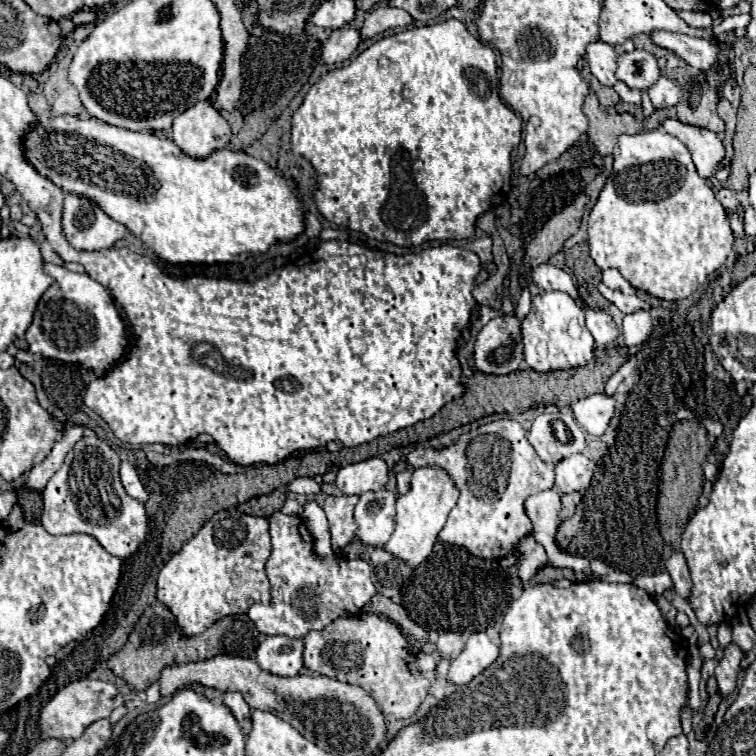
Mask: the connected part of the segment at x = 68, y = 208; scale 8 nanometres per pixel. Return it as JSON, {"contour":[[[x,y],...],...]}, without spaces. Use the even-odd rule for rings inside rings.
{"contour":[[[78,196],[64,198],[62,234],[74,250],[112,248],[126,232],[124,224],[108,218],[90,200],[80,200]]]}

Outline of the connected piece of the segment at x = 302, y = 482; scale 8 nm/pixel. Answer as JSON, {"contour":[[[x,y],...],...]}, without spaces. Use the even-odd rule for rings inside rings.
{"contour":[[[296,478],[288,484],[288,490],[296,494],[316,494],[320,492],[320,484],[314,478]]]}

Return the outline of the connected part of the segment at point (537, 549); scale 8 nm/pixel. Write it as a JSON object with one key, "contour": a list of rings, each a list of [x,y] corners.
{"contour":[[[532,536],[520,540],[518,550],[524,554],[524,563],[518,568],[518,576],[523,582],[530,580],[544,566],[548,566],[548,556],[544,548]]]}

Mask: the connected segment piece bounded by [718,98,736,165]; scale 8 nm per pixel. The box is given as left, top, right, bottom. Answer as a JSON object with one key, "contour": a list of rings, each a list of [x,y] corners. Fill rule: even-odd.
{"contour":[[[720,98],[718,102],[718,116],[726,122],[726,132],[724,132],[725,157],[721,161],[723,165],[730,164],[732,160],[732,136],[734,136],[734,126],[736,126],[736,110],[726,98]]]}

